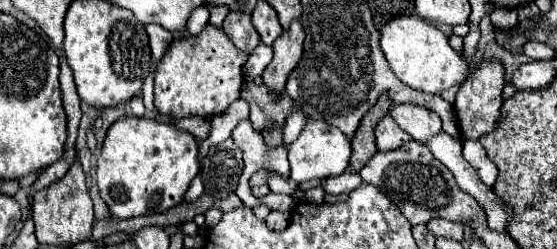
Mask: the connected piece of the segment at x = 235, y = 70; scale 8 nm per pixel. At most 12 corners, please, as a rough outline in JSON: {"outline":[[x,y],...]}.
{"outline":[[222,29],[174,39],[154,105],[172,121],[222,115],[248,55]]}

